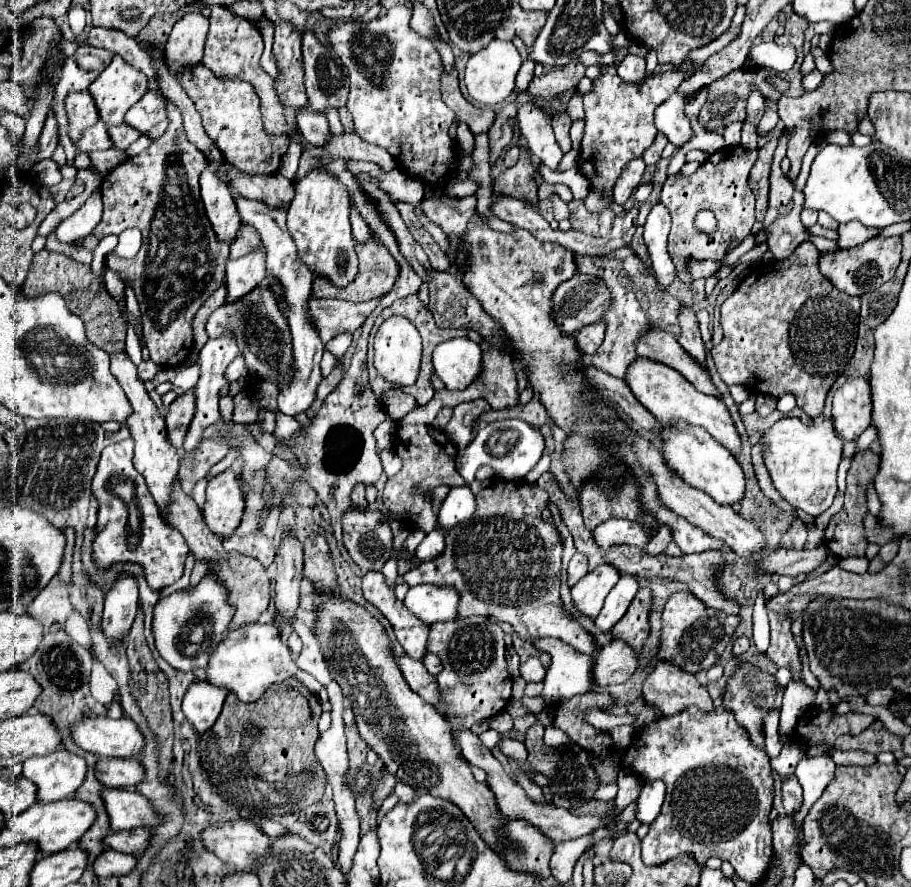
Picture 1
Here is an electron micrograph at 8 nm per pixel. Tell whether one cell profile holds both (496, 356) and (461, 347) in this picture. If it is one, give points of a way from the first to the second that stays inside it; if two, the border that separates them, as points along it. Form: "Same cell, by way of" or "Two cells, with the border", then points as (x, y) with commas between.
Two cells, with the border (446, 388), (449, 390), (464, 390), (479, 378), (480, 371), (483, 370), (483, 354), (481, 354), (479, 345)

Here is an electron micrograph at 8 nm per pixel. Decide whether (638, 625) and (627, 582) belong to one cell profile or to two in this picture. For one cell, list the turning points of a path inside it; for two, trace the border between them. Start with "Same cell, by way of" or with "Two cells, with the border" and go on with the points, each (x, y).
Two cells, with the border (611, 630), (624, 617), (630, 603), (632, 603), (636, 593), (641, 588)

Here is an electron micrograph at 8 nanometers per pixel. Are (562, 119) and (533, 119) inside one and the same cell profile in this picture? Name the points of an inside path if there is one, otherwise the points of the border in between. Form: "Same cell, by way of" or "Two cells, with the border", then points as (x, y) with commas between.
Two cells, with the border (551, 118), (551, 124), (553, 127), (557, 143), (560, 145), (560, 148), (562, 149), (565, 155)

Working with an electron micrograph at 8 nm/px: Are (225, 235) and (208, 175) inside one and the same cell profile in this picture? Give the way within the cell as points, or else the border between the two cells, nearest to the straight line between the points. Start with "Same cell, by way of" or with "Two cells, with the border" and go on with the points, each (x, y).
Same cell, by way of (222, 202), (217, 193)

